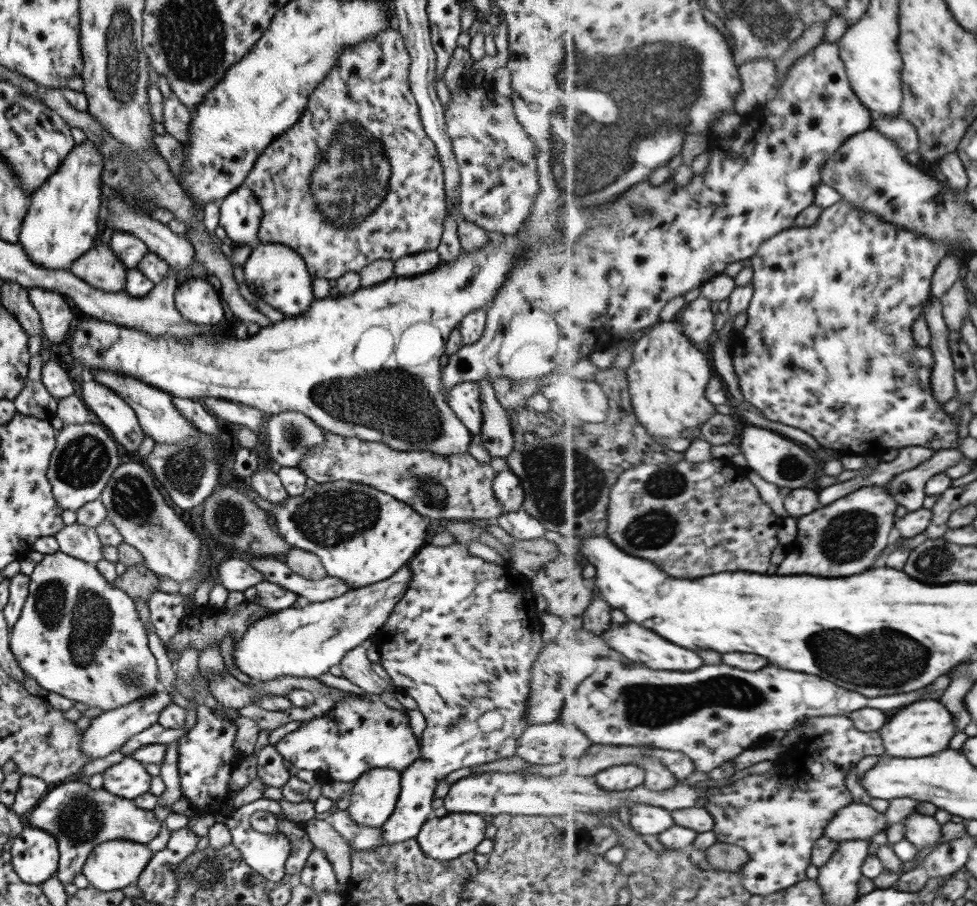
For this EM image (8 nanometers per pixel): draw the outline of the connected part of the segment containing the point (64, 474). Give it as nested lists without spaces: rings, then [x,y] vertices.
[[[95,423],[63,425],[56,431],[55,444],[46,477],[57,506],[62,510],[76,510],[87,502],[95,500],[103,490],[107,479],[119,464],[114,438]]]

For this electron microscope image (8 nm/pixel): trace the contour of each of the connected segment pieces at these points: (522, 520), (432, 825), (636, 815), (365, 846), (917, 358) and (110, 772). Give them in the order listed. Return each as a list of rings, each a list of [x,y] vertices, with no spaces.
[[[523,510],[503,513],[496,520],[497,526],[503,528],[509,536],[513,536],[516,540],[531,540],[549,536],[544,524],[537,522]]]
[[[446,813],[441,818],[429,816],[414,840],[426,857],[434,861],[448,861],[473,851],[484,840],[485,822],[481,818],[482,815],[473,813]]]
[[[648,804],[629,808],[630,826],[642,835],[661,834],[676,824],[672,811]]]
[[[346,810],[331,814],[331,826],[336,830],[350,850],[368,850],[379,847],[382,842],[382,828],[358,825]]]
[[[843,198],[837,204],[824,209],[815,225],[794,226],[765,241],[756,255],[750,259],[753,268],[752,285],[755,292],[748,308],[747,323],[741,330],[744,345],[733,349],[734,366],[744,400],[758,408],[765,418],[805,430],[810,435],[817,436],[815,439],[821,447],[832,448],[838,452],[841,450],[862,457],[881,458],[890,450],[910,446],[924,446],[936,450],[958,448],[960,446],[959,418],[947,414],[945,406],[936,399],[933,392],[932,375],[936,363],[934,352],[930,346],[917,346],[911,332],[913,321],[922,315],[924,306],[928,305],[933,298],[934,270],[941,260],[951,253],[949,247],[942,242],[929,240],[925,235],[919,235],[917,231],[909,231],[909,228],[887,223],[880,215],[857,208]]]
[[[124,756],[121,761],[103,770],[101,787],[109,794],[131,800],[148,792],[150,778],[142,762]]]

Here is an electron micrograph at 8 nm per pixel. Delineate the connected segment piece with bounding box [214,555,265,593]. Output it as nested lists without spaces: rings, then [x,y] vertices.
[[[237,556],[229,557],[218,564],[214,578],[216,583],[223,586],[228,592],[237,591],[243,593],[249,584],[259,584],[265,582],[263,575],[257,573],[255,568],[248,569],[243,559]]]

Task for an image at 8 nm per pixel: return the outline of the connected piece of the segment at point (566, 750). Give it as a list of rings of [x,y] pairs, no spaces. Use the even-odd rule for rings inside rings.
[[[556,720],[546,724],[527,725],[525,730],[519,735],[517,742],[518,745],[517,748],[515,748],[515,755],[531,765],[557,764],[569,758],[575,761],[577,758],[581,758],[583,754],[587,753],[594,744],[592,739],[588,737],[588,734],[585,734],[585,731],[582,731],[578,726],[559,724]]]

